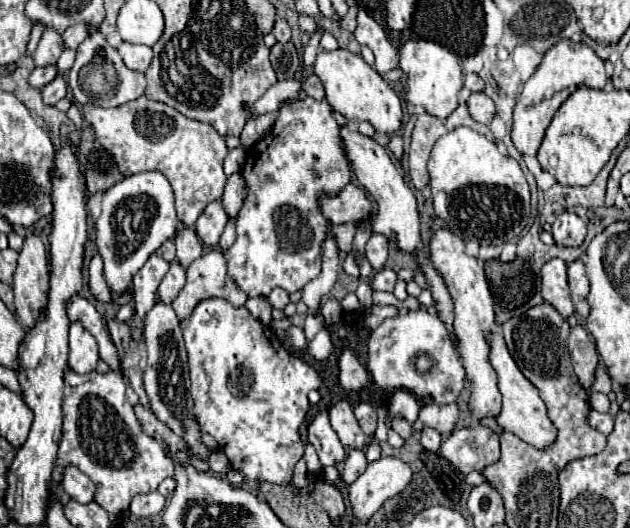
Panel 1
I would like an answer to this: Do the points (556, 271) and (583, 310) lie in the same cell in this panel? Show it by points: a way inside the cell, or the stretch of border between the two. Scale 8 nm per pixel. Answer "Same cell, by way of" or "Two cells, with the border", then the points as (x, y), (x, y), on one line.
Two cells, with the border (568, 264), (568, 284), (571, 290), (572, 302), (575, 306), (575, 313)

